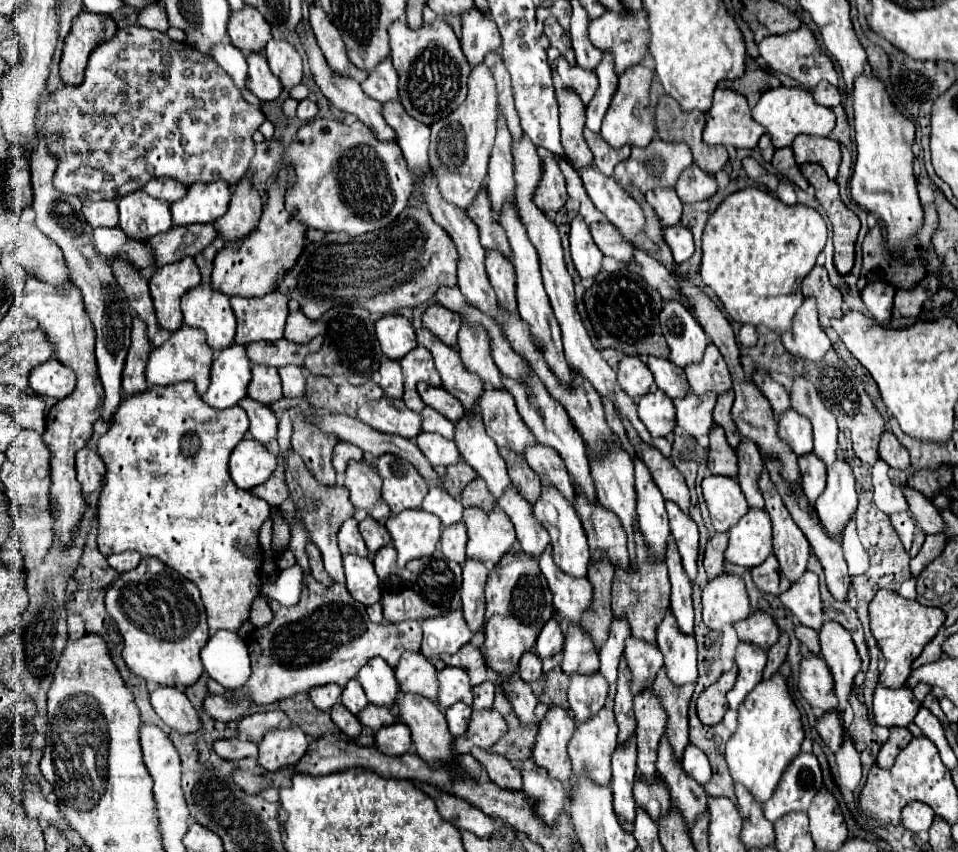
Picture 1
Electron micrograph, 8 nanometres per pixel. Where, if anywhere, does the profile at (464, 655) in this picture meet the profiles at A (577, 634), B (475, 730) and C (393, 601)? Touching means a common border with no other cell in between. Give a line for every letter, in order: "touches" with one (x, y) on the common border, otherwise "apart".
A: apart
B: apart
C: apart

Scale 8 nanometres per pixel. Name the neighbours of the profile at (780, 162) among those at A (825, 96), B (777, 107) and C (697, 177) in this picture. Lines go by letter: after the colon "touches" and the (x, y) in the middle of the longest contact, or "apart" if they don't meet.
A: apart
B: touches (782, 147)
C: apart

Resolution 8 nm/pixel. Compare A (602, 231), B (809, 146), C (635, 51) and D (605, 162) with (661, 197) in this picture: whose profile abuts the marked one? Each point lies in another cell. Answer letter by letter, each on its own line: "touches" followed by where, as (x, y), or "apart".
A: apart
B: apart
C: apart
D: apart

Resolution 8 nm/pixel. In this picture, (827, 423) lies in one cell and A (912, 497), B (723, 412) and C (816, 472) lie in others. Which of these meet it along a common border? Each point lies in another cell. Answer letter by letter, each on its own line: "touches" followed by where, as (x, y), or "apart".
A: apart
B: apart
C: touches (820, 458)

